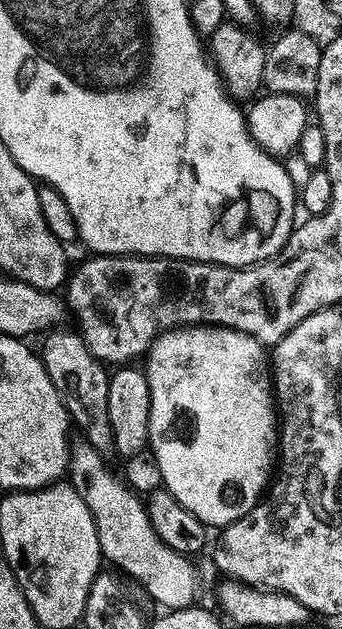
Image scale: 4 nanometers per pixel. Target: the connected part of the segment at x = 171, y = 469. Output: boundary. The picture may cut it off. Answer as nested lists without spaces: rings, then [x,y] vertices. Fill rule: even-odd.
[[[214,324],[175,326],[161,332],[152,340],[148,345],[144,362],[142,371],[148,380],[150,390],[147,447],[158,462],[163,487],[167,488],[170,494],[174,494],[174,498],[178,498],[178,502],[182,502],[182,506],[186,506],[186,510],[190,510],[190,514],[197,516],[205,526],[232,524],[238,518],[245,516],[255,504],[260,503],[269,487],[270,477],[274,472],[274,457],[278,452],[278,412],[274,407],[274,381],[270,375],[270,360],[266,355],[265,345],[255,340],[253,336],[248,336],[234,328]]]

